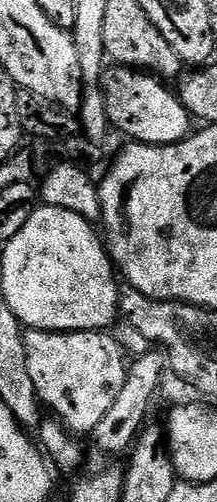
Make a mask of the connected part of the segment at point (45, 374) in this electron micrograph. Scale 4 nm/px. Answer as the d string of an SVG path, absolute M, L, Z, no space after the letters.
M27 329L23 334L35 396L55 412L52 414L72 434L94 434L125 387L128 358L123 358L122 347L107 336L111 335L99 331L76 335L74 332L56 333L45 329Z

